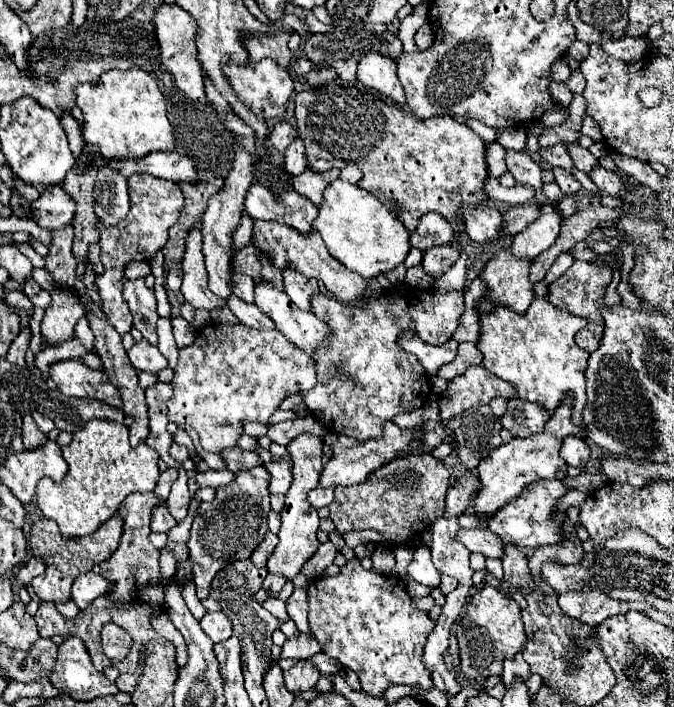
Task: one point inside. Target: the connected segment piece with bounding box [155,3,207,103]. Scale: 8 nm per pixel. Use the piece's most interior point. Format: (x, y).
(175, 30)

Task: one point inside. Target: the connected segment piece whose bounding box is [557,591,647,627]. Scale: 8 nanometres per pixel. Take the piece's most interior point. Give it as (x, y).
(592, 607)

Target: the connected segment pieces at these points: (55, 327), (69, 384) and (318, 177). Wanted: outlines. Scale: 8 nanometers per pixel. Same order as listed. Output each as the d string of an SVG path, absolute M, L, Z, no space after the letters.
M67 289L51 291L51 305L41 321L41 335L47 343L59 345L73 339L75 323L85 315L79 298Z
M81 359L53 363L49 367L49 377L67 397L91 397L117 409L123 407L119 389L107 379L107 373L89 369Z
M309 167L293 177L293 191L297 191L299 195L303 195L305 199L313 201L315 205L323 203L323 191L325 187L335 181L339 177L339 169L331 169L331 171L325 171L325 173L317 173L317 171L311 171Z

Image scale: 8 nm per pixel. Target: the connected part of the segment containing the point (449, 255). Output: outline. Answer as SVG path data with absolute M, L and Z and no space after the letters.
M439 245L439 247L429 247L423 251L423 261L421 267L429 275L443 275L447 269L453 267L453 263L459 259L459 249L453 245Z

